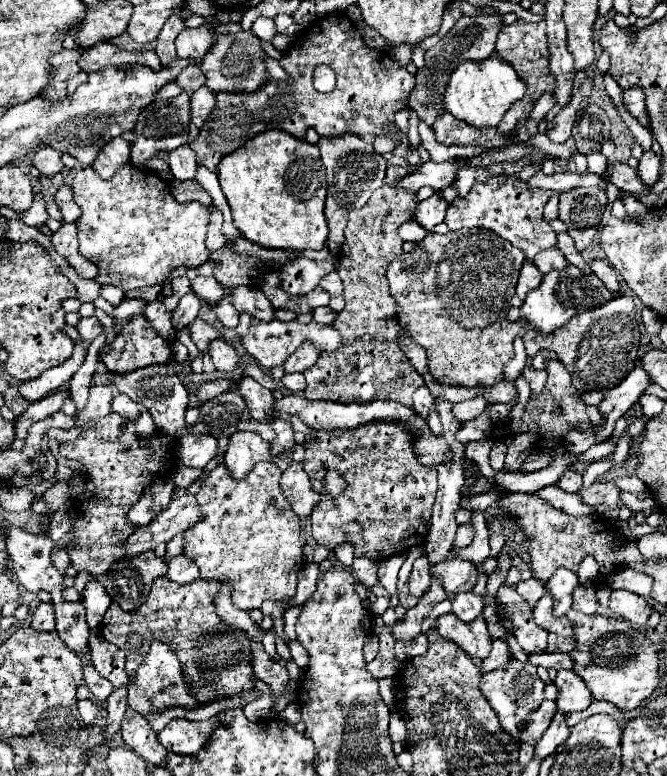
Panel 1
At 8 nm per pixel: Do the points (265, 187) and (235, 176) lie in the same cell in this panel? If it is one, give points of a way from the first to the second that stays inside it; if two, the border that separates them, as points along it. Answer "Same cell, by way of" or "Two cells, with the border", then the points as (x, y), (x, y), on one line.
Same cell, by way of (250, 188)

